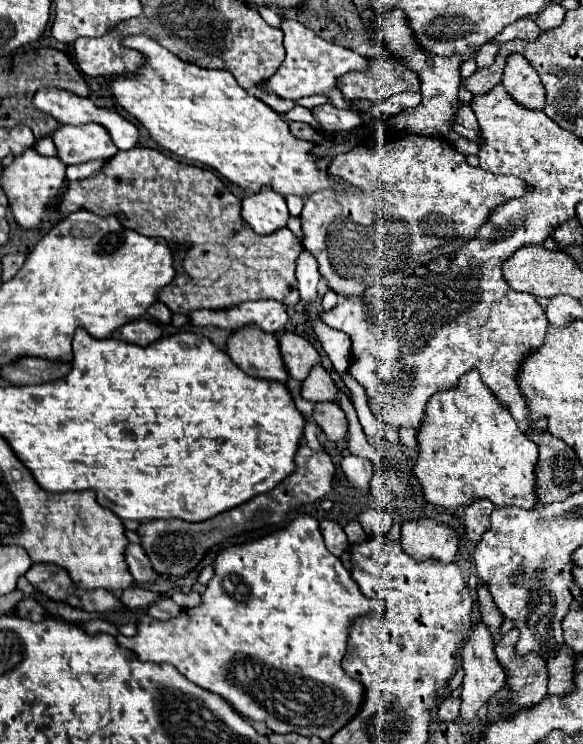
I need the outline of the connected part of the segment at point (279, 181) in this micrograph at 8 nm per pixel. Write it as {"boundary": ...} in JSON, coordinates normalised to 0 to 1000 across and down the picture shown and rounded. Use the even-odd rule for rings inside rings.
{"boundary":[[[249,48],[218,51],[214,62],[245,70],[256,86],[232,102],[197,102],[190,126],[256,175],[273,196],[317,215],[369,226],[424,258],[465,250],[485,266],[496,261],[527,266],[551,255],[581,255],[588,247],[585,239],[568,239],[561,228],[547,228],[554,212],[537,207],[537,191],[506,185],[496,167],[455,137],[417,121],[389,94],[355,94],[314,83]]]}

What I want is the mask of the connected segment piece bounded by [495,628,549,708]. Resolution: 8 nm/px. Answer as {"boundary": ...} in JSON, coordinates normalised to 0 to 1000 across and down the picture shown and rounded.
{"boundary":[[[877,844],[849,866],[849,879],[852,879],[856,890],[866,898],[873,898],[873,906],[877,906],[873,938],[877,938],[877,944],[911,952],[938,935],[938,914],[942,914],[938,890],[921,876],[890,882],[883,874],[887,860],[890,860],[890,847]]]}

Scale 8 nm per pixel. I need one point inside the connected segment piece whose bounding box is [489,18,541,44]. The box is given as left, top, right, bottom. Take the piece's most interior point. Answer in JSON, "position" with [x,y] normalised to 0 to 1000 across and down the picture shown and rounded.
{"position":[902,39]}

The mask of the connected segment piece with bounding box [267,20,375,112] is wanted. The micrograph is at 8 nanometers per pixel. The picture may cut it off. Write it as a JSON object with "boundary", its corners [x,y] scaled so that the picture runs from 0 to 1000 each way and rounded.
{"boundary":[[[485,27],[482,40],[489,43],[489,67],[492,75],[485,81],[485,86],[479,89],[475,99],[468,99],[468,105],[458,108],[458,121],[479,126],[482,132],[496,132],[496,134],[513,134],[520,129],[537,129],[537,126],[551,126],[557,129],[575,145],[585,148],[612,148],[612,151],[636,151],[643,145],[640,137],[633,134],[595,134],[578,110],[585,102],[592,102],[595,97],[626,97],[636,89],[636,81],[630,75],[609,73],[599,65],[588,62],[575,62],[557,56],[554,51],[547,51],[537,40],[523,38],[520,32],[506,30],[506,27]]]}

